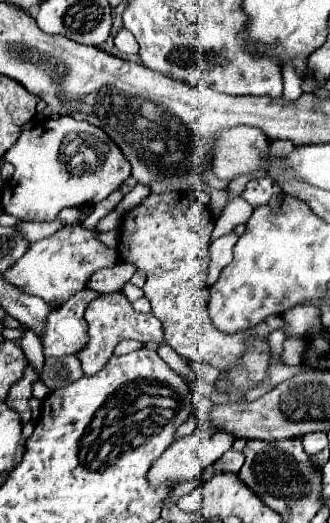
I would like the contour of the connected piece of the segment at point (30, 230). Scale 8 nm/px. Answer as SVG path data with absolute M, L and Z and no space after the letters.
M59 218L53 220L53 222L23 222L17 226L17 230L29 240L29 242L37 242L37 240L43 240L45 236L51 236L53 232L65 228L67 224L61 222Z

